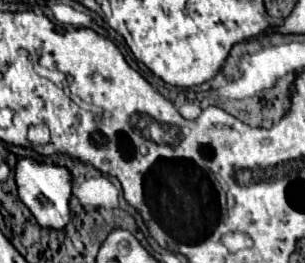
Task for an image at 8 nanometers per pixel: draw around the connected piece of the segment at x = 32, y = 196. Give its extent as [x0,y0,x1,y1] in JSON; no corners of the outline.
[17,159,71,229]

